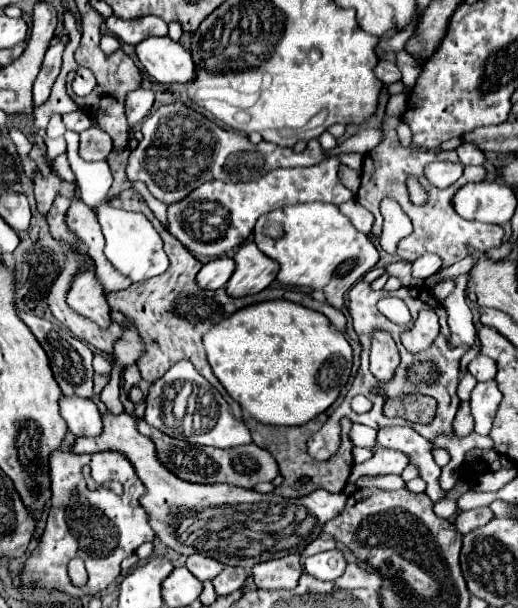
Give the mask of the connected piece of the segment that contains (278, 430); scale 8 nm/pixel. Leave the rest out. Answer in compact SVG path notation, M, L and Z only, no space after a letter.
M319 414L315 416L313 420L309 420L307 424L301 424L301 426L267 426L267 424L261 424L253 418L245 418L245 426L249 428L251 436L253 436L253 442L257 446L263 446L265 450L269 450L273 454L273 458L277 460L279 464L279 474L283 476L283 484L275 488L275 494L277 496L283 496L283 498L301 498L301 496L307 496L319 488L327 490L327 492L343 492L345 484L347 484L347 478L351 474L351 468L353 468L353 456L351 456L351 450L353 450L353 442L349 438L349 430L351 426L347 424L343 430L341 430L341 436L343 436L343 444L339 448L339 452L329 460L329 462L317 462L313 458L309 458L307 454L307 438L319 430L319 426L327 420L327 414Z

